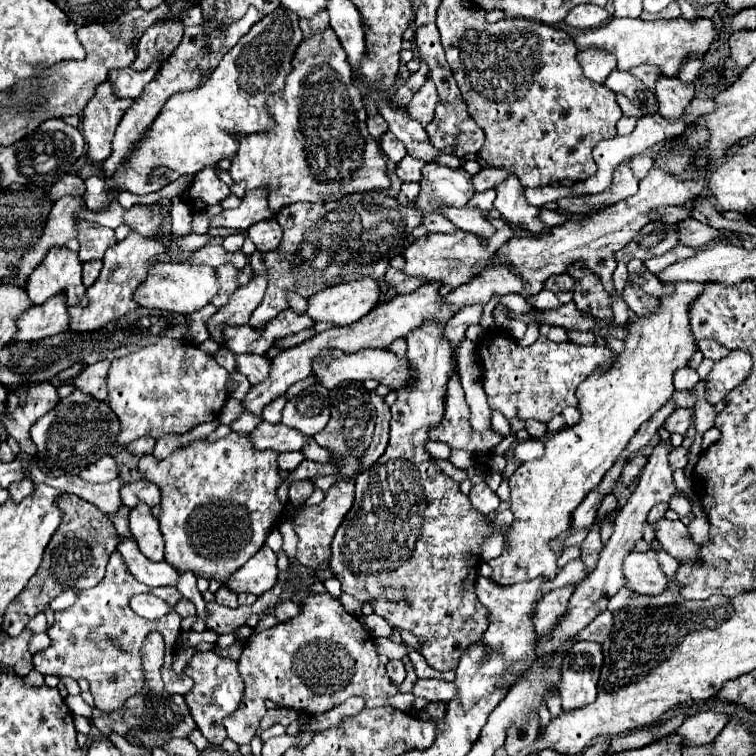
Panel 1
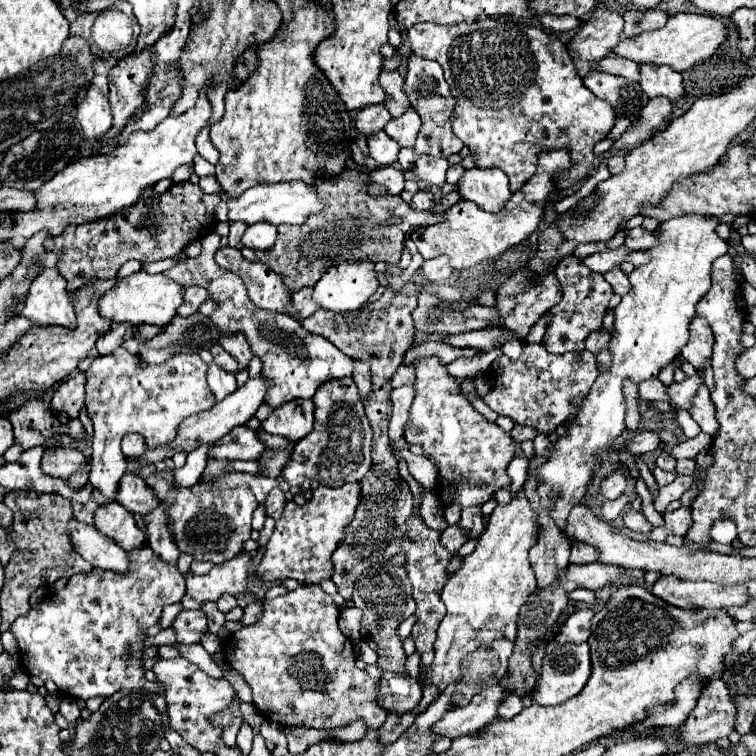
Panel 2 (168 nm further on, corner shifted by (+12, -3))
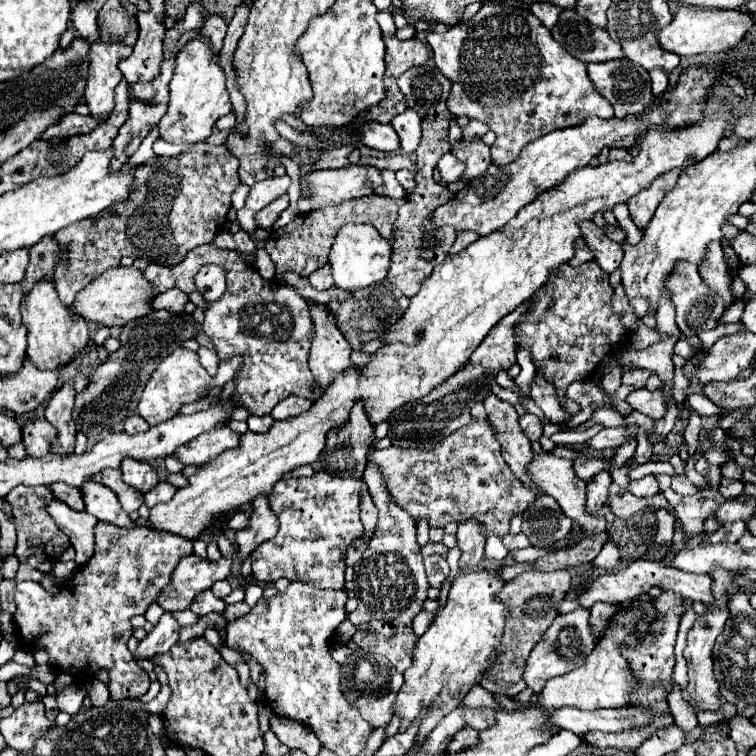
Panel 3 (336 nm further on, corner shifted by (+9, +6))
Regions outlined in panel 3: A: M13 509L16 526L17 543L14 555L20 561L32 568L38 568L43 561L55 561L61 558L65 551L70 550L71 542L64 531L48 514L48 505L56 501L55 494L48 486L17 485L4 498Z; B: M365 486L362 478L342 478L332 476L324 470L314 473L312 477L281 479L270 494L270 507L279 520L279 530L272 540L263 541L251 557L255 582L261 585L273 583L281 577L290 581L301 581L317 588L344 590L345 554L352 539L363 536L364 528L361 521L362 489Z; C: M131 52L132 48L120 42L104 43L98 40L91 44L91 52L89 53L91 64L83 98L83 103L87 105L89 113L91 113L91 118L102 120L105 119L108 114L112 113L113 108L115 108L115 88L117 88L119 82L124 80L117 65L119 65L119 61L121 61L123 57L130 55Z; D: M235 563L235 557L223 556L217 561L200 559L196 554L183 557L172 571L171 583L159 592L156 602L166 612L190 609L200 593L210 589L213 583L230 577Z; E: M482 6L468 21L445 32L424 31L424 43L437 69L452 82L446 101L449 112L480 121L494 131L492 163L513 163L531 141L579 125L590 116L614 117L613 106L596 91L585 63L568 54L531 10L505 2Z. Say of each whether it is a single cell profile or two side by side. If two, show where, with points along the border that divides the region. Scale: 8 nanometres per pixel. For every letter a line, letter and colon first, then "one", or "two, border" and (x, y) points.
A: one
B: one
C: one
D: one
E: one

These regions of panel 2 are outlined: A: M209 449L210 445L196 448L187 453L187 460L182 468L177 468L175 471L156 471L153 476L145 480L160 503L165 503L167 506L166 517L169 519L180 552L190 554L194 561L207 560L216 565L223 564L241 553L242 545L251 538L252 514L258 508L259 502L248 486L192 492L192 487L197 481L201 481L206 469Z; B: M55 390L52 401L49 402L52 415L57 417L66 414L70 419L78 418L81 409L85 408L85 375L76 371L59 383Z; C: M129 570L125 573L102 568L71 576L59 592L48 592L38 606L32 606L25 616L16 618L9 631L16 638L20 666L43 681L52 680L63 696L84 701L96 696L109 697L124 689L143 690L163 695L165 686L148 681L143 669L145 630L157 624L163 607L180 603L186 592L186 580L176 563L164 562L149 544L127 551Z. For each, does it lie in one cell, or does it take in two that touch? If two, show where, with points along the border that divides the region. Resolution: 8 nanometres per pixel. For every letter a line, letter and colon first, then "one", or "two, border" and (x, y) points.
A: two, border (173, 471), (174, 484), (177, 487), (191, 487)
B: one
C: one

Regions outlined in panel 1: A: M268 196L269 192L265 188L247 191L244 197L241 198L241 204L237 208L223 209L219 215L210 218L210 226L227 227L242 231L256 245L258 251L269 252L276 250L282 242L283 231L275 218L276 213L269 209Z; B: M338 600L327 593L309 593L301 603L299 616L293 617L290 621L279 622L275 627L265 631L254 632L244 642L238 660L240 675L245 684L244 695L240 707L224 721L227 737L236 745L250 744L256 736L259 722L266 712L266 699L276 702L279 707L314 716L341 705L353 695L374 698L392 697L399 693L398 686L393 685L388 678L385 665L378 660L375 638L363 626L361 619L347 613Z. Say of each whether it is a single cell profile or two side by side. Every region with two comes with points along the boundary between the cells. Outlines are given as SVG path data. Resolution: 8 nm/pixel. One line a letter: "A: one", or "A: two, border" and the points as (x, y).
A: two, border (274, 218), (260, 220), (243, 232)
B: one

